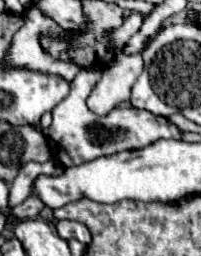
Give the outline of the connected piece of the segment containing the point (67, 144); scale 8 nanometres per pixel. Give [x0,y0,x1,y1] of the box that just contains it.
[36,68,180,166]

